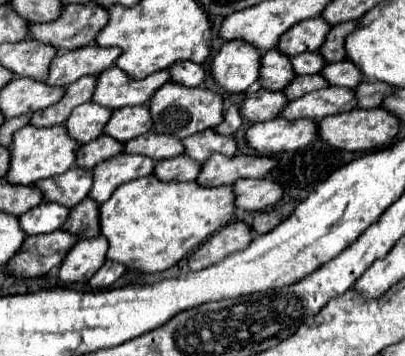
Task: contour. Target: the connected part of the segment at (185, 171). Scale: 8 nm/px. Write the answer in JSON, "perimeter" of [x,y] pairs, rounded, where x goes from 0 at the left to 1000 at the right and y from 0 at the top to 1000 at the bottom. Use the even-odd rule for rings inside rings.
{"perimeter":[[[440,435],[430,447],[405,447],[380,463],[380,497],[395,508],[479,508],[494,486],[494,458],[469,452],[469,441]]]}

